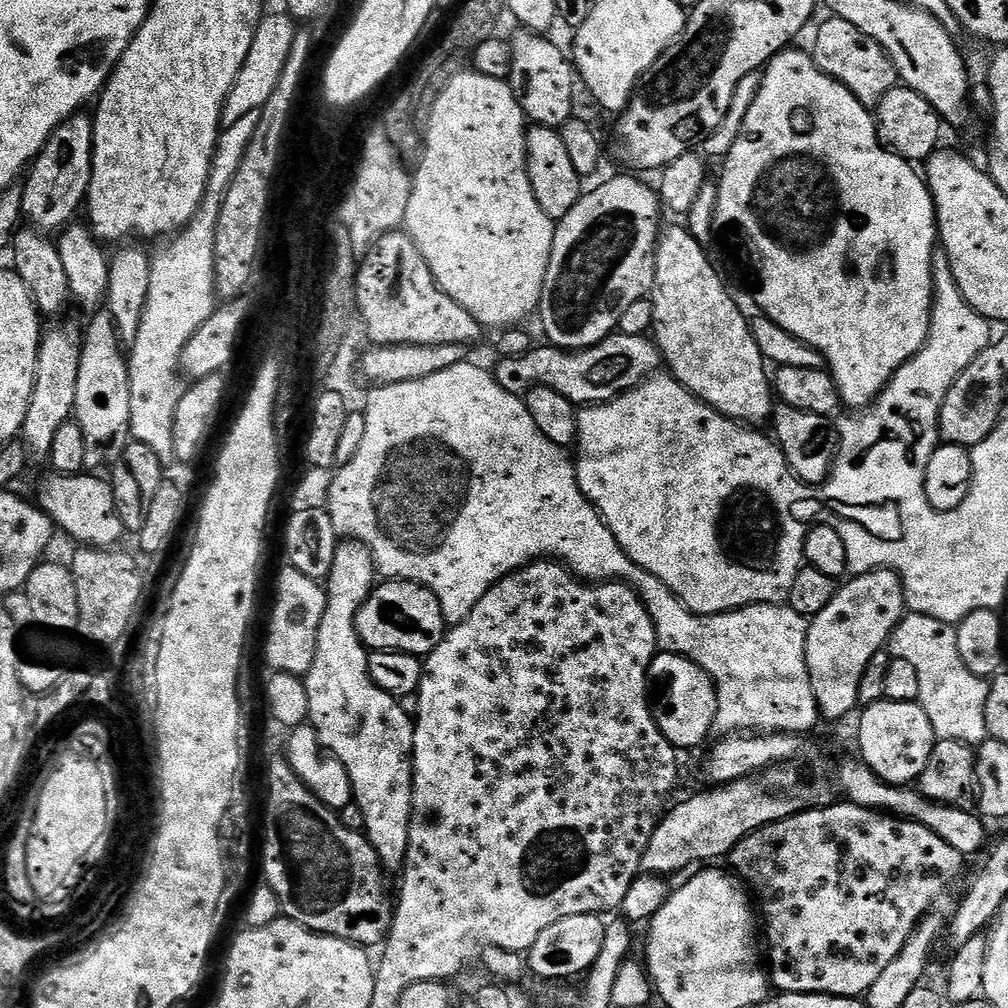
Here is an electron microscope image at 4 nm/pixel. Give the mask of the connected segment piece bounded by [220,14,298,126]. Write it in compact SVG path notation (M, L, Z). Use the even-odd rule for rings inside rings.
M268 14L261 19L254 42L250 46L250 54L238 74L236 85L230 90L228 101L224 103L224 113L220 116L221 125L227 126L238 122L238 118L246 114L260 112L263 104L278 85L279 75L282 74L283 67L286 66L290 56L297 29L297 21L288 14L283 14L283 16Z

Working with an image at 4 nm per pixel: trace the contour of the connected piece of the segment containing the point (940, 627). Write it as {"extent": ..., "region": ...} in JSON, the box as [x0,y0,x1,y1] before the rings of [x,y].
{"extent":[887,611,989,746],"region":[[[909,611],[900,625],[892,631],[887,651],[902,662],[910,662],[918,674],[918,703],[926,710],[937,740],[953,740],[979,746],[989,739],[986,726],[986,698],[989,681],[966,670],[962,654],[958,654],[956,629],[938,618]]]}

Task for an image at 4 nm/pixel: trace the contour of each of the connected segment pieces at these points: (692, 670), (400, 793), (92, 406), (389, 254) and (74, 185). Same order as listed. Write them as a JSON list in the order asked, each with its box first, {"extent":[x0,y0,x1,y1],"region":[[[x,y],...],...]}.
[{"extent":[648,651,718,750],"region":[[[661,651],[652,660],[648,668],[648,691],[652,717],[662,735],[678,750],[696,748],[708,735],[713,735],[718,714],[718,698],[716,687],[702,670],[692,660],[673,652]]]},{"extent":[303,538,413,873],"region":[[[355,538],[337,543],[332,569],[326,581],[328,601],[318,626],[318,642],[314,650],[314,662],[307,676],[303,677],[304,689],[308,695],[308,720],[320,739],[325,752],[335,756],[338,762],[346,766],[350,774],[355,807],[360,807],[360,816],[364,819],[362,831],[374,846],[380,859],[380,867],[385,873],[399,873],[404,866],[410,842],[410,818],[412,817],[412,729],[413,717],[403,708],[397,697],[383,692],[370,678],[368,669],[369,649],[356,632],[356,616],[368,600],[378,573],[376,564],[368,548]]]},{"extent":[74,310,130,470],"region":[[[97,310],[91,313],[89,320],[92,321],[83,329],[80,342],[74,422],[82,430],[82,442],[86,446],[85,469],[100,470],[96,468],[116,465],[130,442],[130,378],[126,352],[111,314]]]},{"extent":[356,230,481,346],"region":[[[397,230],[386,233],[372,247],[365,258],[359,261],[356,274],[356,306],[358,316],[368,327],[368,336],[376,346],[385,344],[417,344],[438,346],[439,344],[468,344],[472,332],[481,331],[477,322],[454,298],[450,298],[436,284],[430,266],[424,260],[424,253],[417,248],[407,231]]]},{"extent":[23,115,93,234],"region":[[[84,115],[71,116],[69,120],[57,126],[54,134],[50,134],[39,156],[32,161],[30,171],[23,181],[23,219],[41,233],[56,234],[67,228],[73,223],[75,216],[72,215],[79,208],[81,211],[88,195],[92,177],[93,117]]]}]

